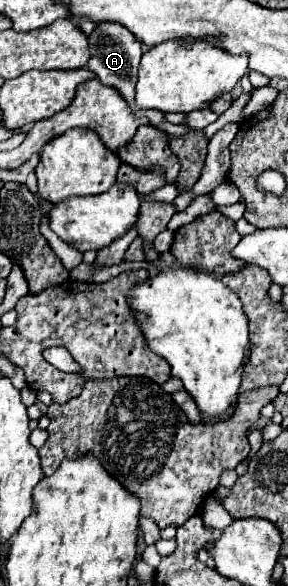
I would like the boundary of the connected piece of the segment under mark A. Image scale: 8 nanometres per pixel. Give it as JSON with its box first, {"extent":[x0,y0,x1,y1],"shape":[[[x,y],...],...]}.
{"extent":[88,25,164,125],"shape":[[[96,25],[94,35],[90,35],[88,39],[90,39],[90,53],[94,53],[90,57],[90,61],[88,61],[88,67],[98,75],[100,83],[118,89],[118,93],[132,107],[132,111],[134,111],[134,115],[138,119],[148,119],[152,125],[164,123],[164,113],[162,111],[156,111],[156,109],[140,109],[134,103],[136,83],[132,83],[132,79],[138,79],[138,65],[140,65],[140,57],[142,57],[140,41],[126,27],[122,27],[122,25]]]}

